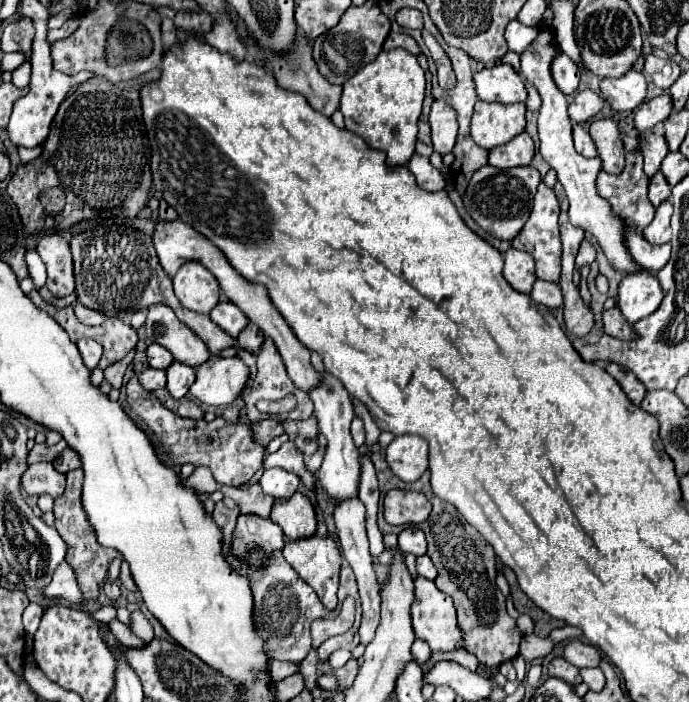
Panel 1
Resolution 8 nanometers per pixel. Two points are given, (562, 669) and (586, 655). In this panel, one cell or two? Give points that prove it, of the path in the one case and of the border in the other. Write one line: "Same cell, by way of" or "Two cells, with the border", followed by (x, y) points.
Two cells, with the border (563, 657), (568, 662), (570, 662), (570, 664), (573, 664), (574, 666), (577, 666), (580, 669)

